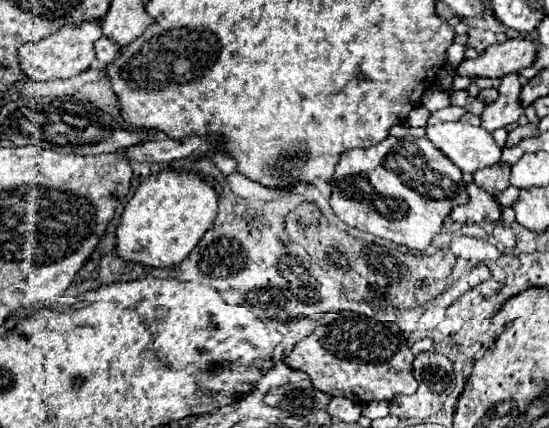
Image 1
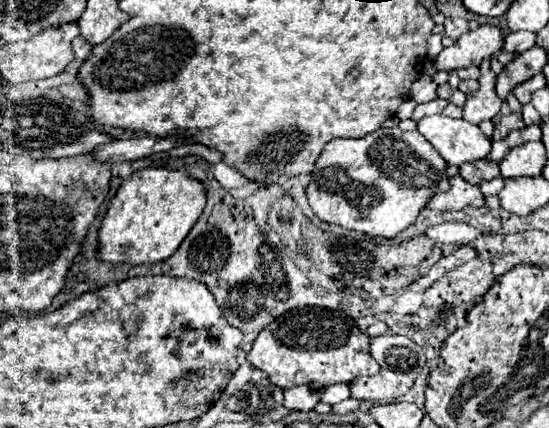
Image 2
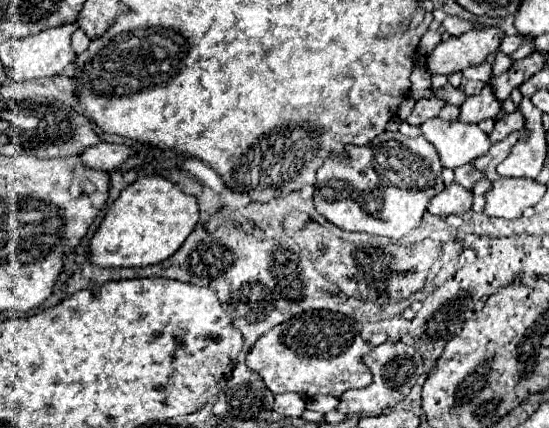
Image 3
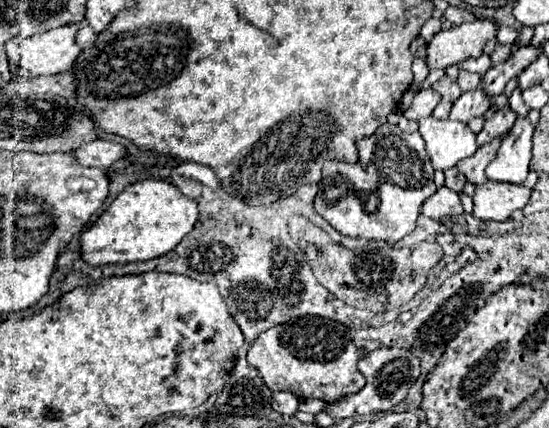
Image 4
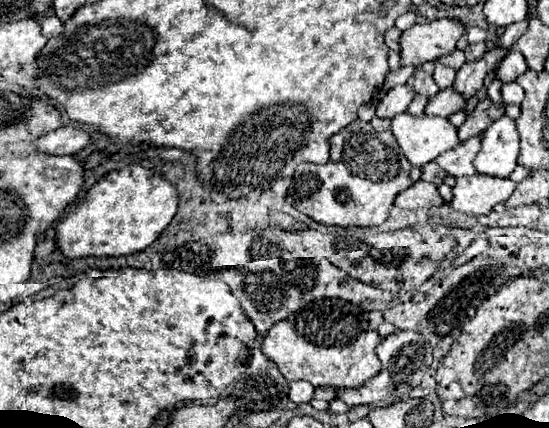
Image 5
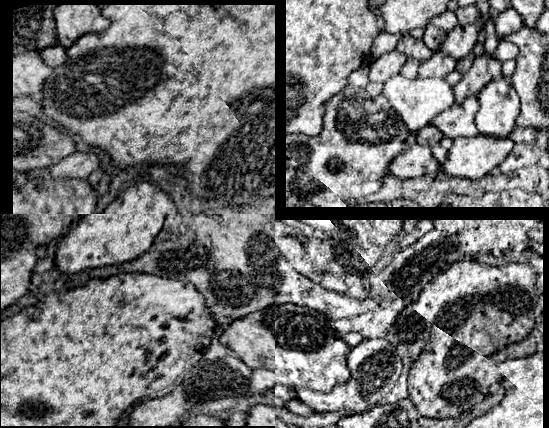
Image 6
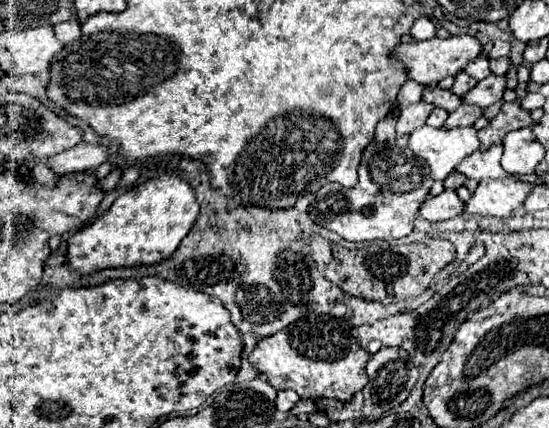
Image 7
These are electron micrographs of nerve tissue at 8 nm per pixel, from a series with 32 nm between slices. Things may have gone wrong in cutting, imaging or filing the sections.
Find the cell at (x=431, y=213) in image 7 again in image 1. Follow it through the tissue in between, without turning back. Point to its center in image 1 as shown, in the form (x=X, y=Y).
(x=483, y=206)

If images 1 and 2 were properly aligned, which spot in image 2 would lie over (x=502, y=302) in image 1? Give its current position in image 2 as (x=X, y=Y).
(x=490, y=279)

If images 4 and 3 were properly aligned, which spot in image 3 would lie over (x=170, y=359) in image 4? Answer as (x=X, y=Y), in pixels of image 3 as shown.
(x=166, y=365)

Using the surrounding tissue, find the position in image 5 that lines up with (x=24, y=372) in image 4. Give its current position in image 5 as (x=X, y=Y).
(x=35, y=352)

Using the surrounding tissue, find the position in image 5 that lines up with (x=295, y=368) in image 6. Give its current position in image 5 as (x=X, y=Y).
(x=332, y=366)

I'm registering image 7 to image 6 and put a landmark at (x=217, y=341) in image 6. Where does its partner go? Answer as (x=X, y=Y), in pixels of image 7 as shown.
(x=247, y=363)

